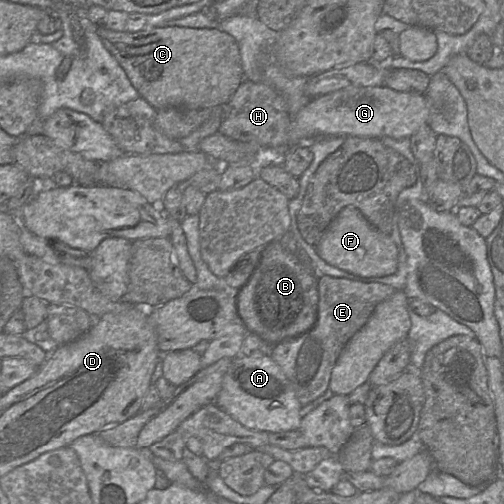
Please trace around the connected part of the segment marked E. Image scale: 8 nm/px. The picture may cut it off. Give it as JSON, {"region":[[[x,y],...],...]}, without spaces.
{"region":[[[319,275],[317,321],[314,327],[301,339],[275,347],[270,354],[291,383],[302,407],[326,392],[332,369],[346,343],[366,324],[376,306],[394,292],[396,289],[386,284]]]}

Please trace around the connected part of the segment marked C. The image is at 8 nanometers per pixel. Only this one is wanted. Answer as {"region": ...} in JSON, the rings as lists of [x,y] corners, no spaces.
{"region":[[[105,26],[97,28],[106,49],[116,58],[128,79],[155,109],[203,109],[226,104],[244,80],[242,61],[237,41],[227,32],[216,28],[180,26],[153,27],[137,32],[116,32]]]}

